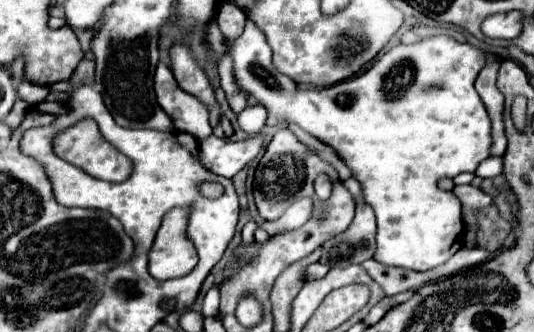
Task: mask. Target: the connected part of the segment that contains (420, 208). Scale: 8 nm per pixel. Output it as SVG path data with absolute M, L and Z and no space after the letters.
M248 17L244 33L232 43L230 55L234 59L238 85L268 109L266 125L276 125L280 121L298 123L310 135L332 145L362 183L364 199L376 211L376 261L414 271L428 271L446 263L464 245L462 203L452 191L440 189L438 181L444 177L452 179L464 171L474 173L476 167L490 157L492 123L474 89L478 73L486 65L484 51L470 43L458 43L450 35L432 35L418 43L394 45L366 73L354 79L324 89L300 89L292 79L276 71L264 33Z

